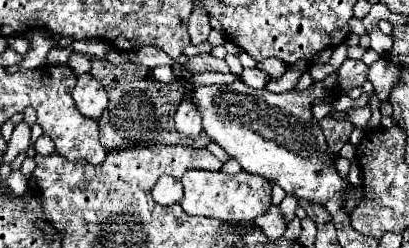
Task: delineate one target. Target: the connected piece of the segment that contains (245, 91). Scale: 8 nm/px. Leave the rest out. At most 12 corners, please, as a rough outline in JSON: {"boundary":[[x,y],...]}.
{"boundary":[[195,86],[203,130],[245,172],[325,204],[337,174],[301,92]]}

